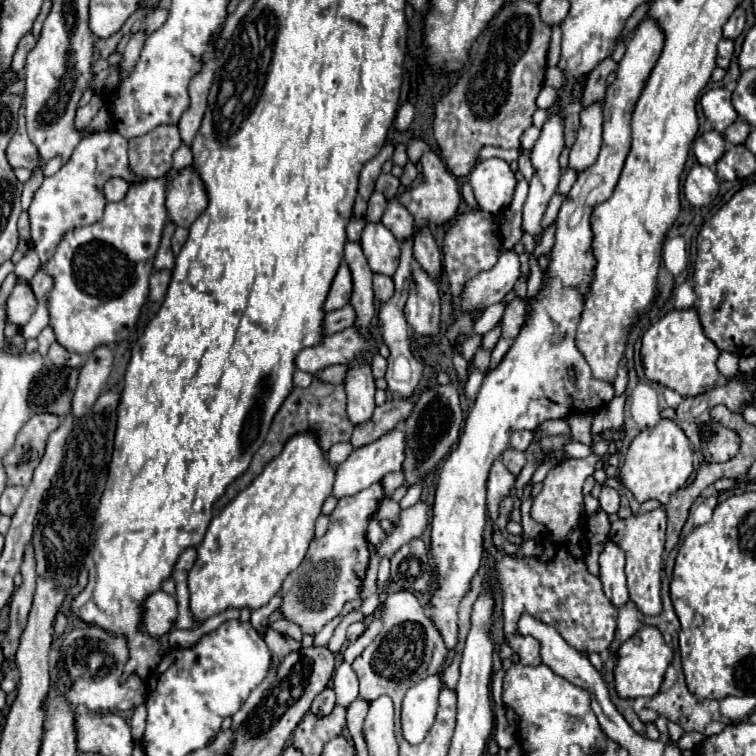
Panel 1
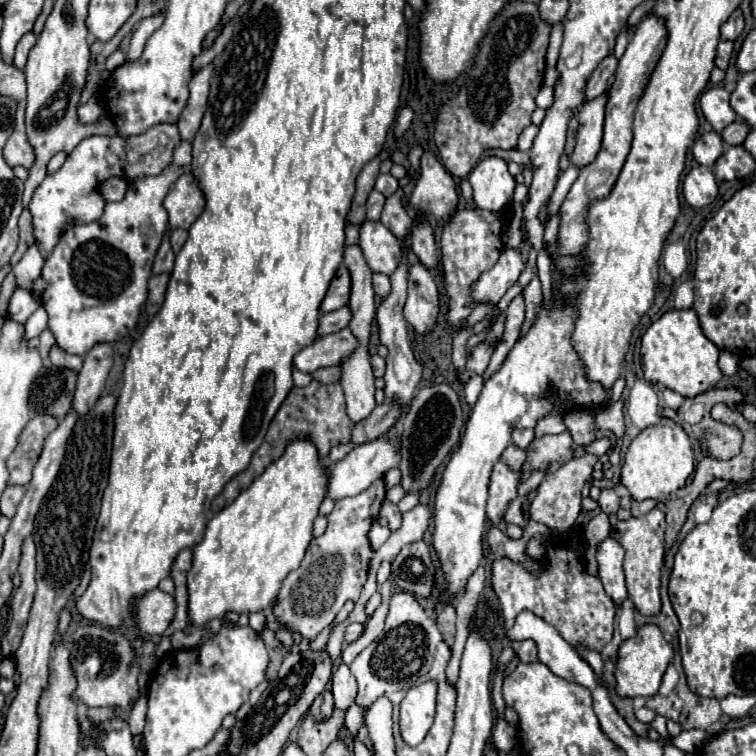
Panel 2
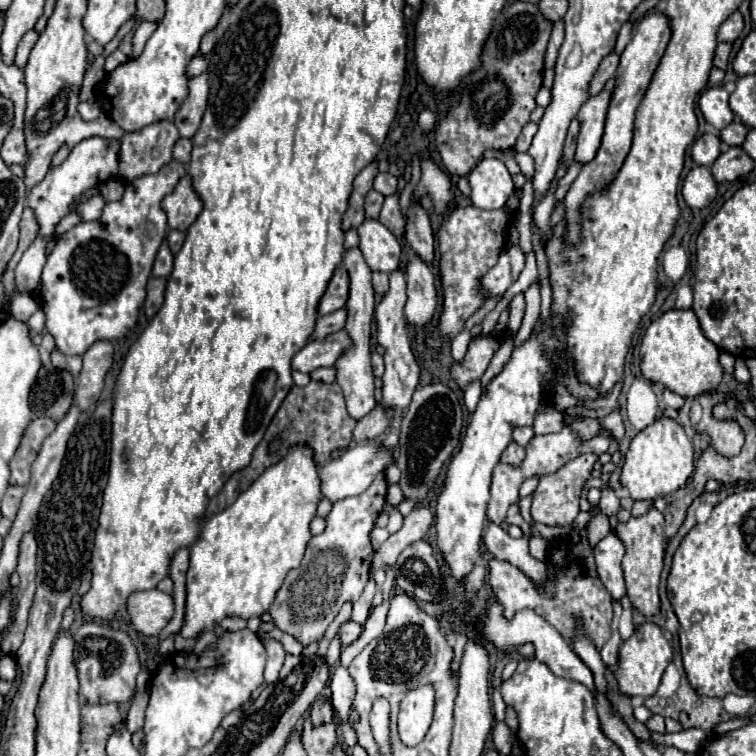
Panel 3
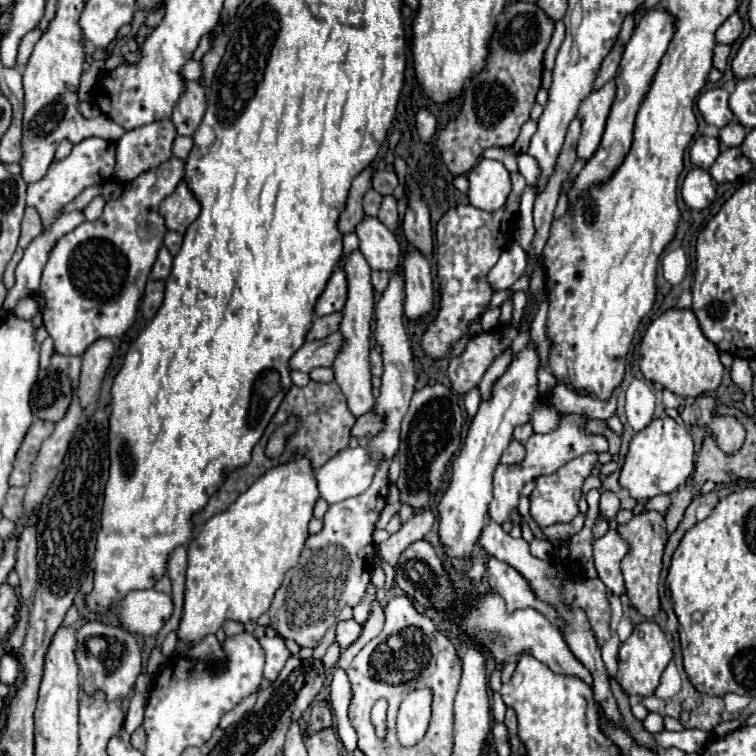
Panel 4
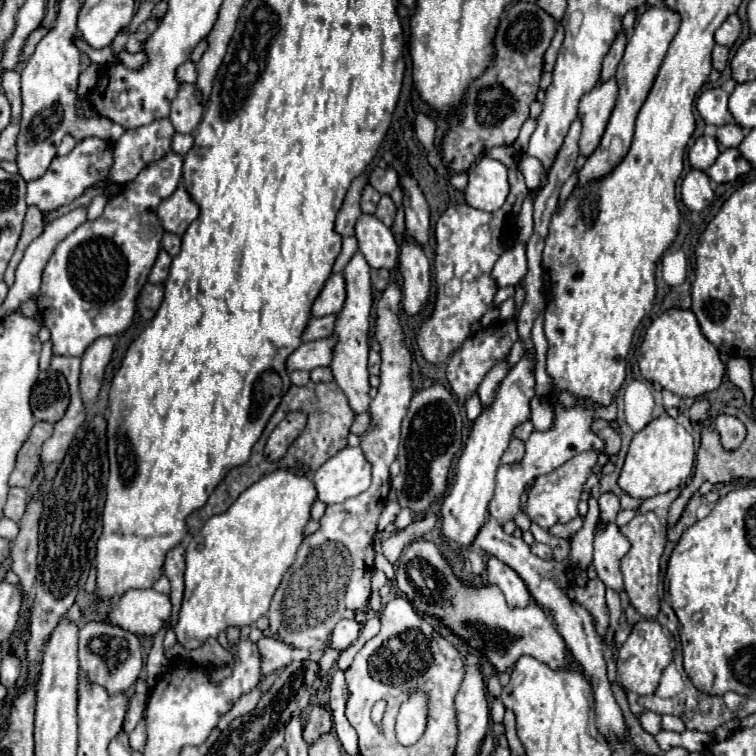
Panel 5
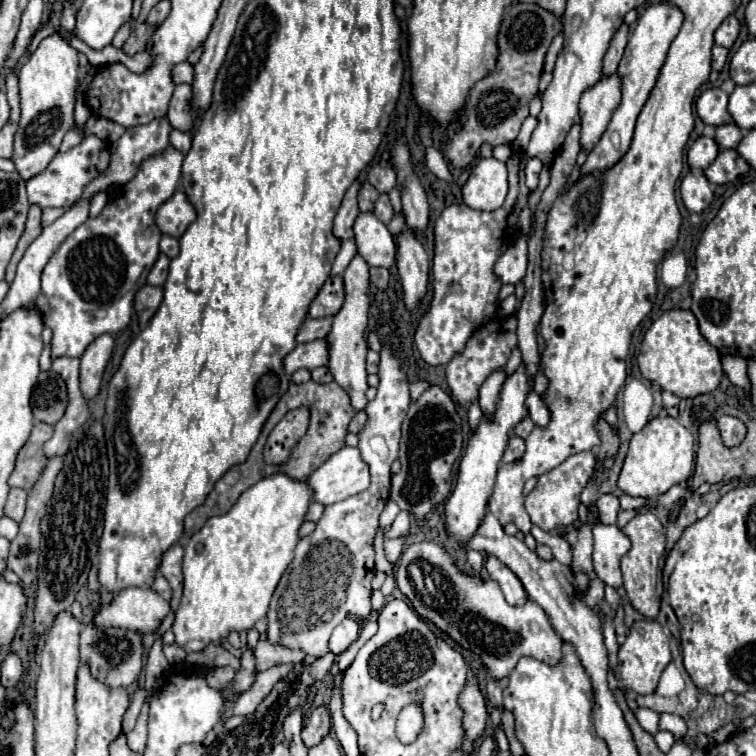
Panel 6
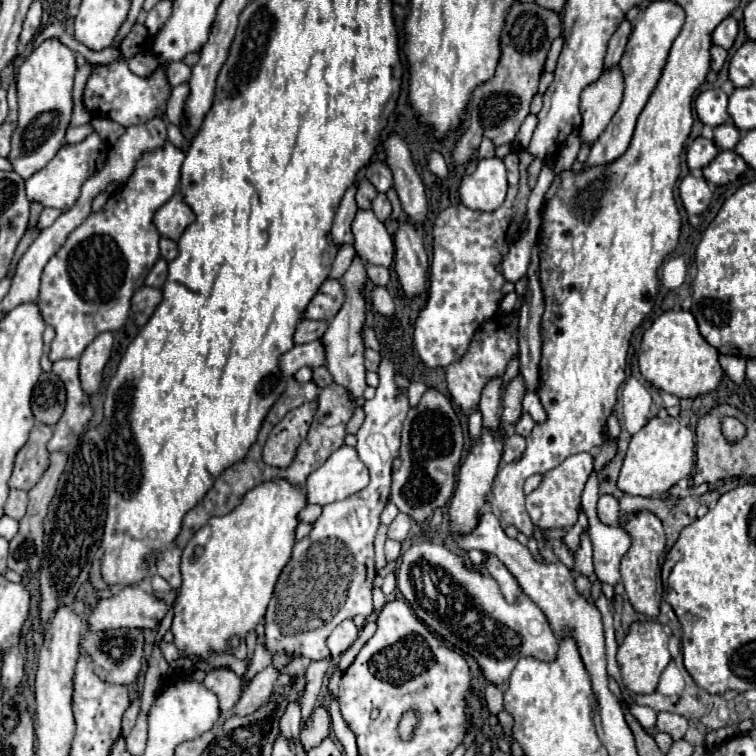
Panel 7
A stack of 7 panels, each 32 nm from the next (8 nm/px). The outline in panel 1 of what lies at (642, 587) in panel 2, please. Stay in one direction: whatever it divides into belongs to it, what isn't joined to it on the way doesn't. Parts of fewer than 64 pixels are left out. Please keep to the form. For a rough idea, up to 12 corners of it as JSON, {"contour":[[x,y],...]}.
{"contour":[[656,508],[612,524],[626,552],[630,600],[662,612],[666,512]]}

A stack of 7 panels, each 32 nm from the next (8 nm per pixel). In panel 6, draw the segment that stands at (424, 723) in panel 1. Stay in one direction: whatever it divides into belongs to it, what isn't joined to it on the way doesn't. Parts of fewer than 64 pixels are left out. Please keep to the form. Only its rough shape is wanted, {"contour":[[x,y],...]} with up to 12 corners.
{"contour":[[408,704],[398,716],[396,732],[404,744],[416,740],[422,728],[418,704]]}

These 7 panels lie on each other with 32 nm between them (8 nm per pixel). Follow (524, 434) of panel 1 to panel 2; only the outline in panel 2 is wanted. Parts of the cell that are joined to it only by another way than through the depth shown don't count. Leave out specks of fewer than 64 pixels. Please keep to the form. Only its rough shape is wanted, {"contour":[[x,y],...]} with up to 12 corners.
{"contour":[[514,430],[512,442],[526,450],[534,440],[534,430]]}

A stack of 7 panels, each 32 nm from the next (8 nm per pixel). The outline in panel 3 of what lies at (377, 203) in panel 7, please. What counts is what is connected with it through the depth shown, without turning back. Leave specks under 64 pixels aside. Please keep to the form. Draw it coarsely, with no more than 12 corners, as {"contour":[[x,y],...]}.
{"contour":[[386,196],[378,220],[394,236],[404,234],[398,196]]}

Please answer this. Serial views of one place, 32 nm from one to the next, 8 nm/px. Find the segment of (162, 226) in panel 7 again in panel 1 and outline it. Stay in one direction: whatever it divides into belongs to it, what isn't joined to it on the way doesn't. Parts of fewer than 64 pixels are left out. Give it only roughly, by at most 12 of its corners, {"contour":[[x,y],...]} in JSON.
{"contour":[[184,168],[166,194],[174,226],[206,210],[208,196],[192,168]]}

